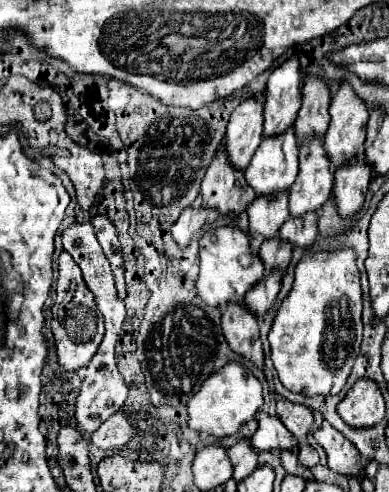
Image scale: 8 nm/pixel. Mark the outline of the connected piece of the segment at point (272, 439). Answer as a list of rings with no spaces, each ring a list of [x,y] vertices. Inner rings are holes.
[[[259,412],[259,428],[251,438],[251,446],[259,452],[273,452],[273,450],[289,450],[297,454],[297,448],[293,448],[295,436],[287,432],[283,422],[277,416],[269,416],[265,412]]]

